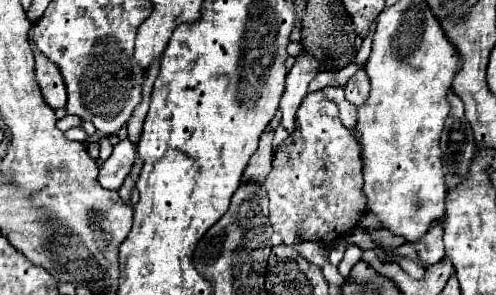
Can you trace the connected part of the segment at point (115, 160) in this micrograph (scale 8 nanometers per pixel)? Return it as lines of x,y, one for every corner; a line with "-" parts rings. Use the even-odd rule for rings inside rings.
126,139
126,141
120,141
112,155
104,161
104,165
100,167
100,175
98,175
98,181
104,189
110,189
110,191
118,191
126,179
126,175
130,173
132,165
134,165
134,159
136,159
136,147

